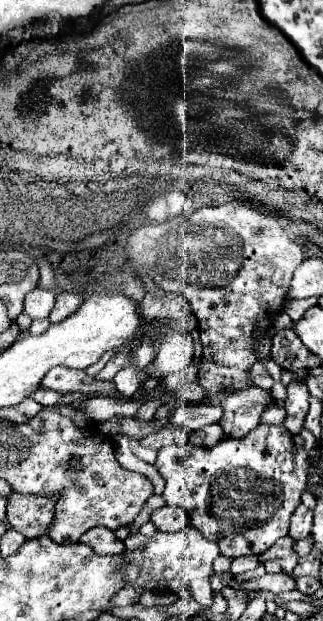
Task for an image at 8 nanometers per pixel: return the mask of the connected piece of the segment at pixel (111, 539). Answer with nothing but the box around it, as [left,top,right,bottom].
[79,528,125,556]

